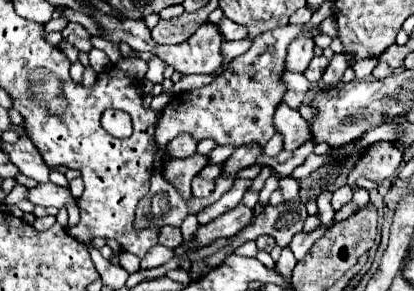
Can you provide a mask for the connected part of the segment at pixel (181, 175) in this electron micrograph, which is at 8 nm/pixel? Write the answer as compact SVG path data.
M193 154L189 158L173 158L169 162L165 162L165 168L163 168L163 178L167 182L171 182L177 192L183 196L183 198L191 198L191 180L193 180L193 174L201 172L209 162L209 156L207 154Z

